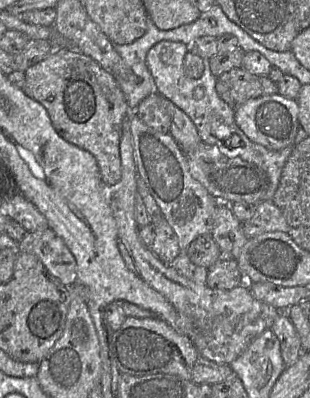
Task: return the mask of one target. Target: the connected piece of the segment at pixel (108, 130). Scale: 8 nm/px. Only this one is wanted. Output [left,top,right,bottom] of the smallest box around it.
[23,49,132,191]

